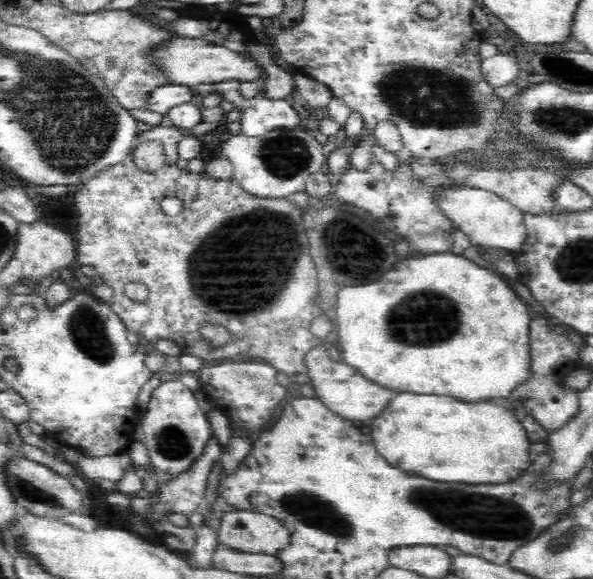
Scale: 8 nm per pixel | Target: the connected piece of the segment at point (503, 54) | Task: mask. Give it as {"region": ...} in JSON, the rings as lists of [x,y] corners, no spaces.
{"region":[[[500,51],[499,54],[480,61],[480,73],[483,80],[492,88],[503,87],[519,79],[518,63],[511,51]]]}

